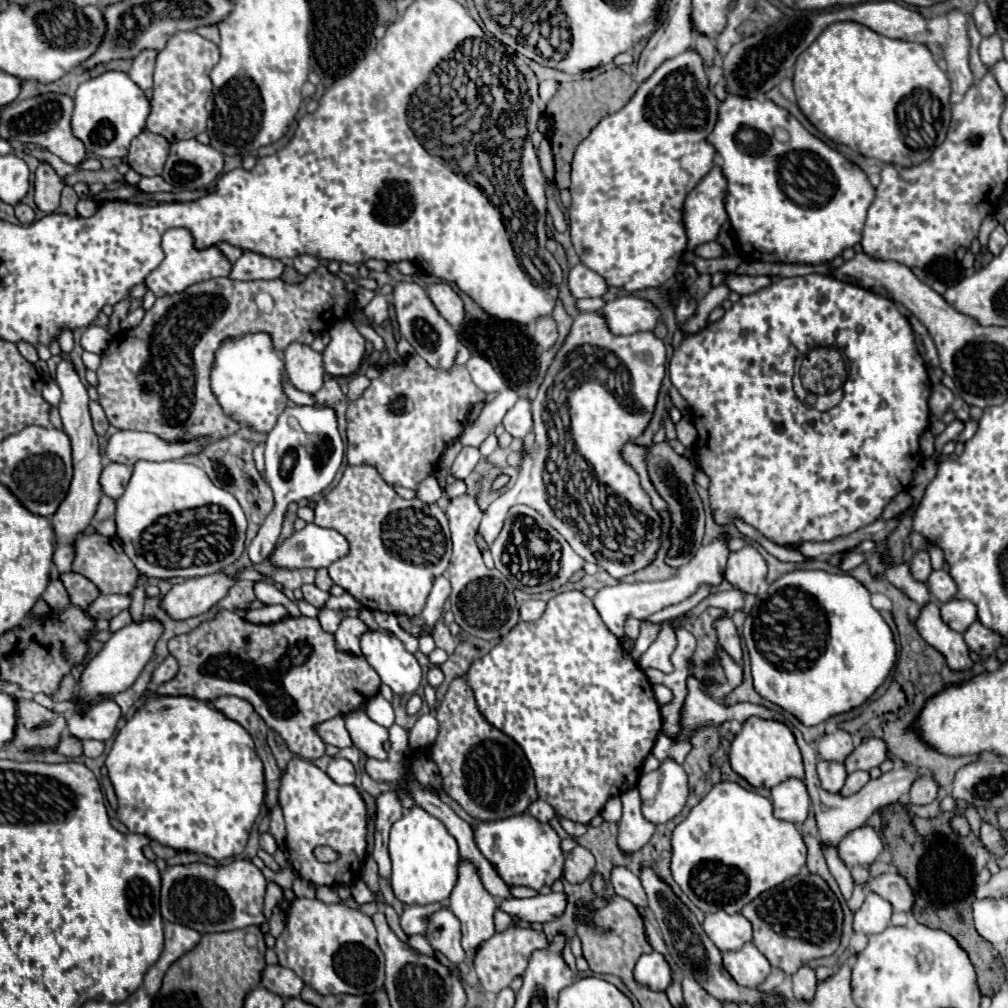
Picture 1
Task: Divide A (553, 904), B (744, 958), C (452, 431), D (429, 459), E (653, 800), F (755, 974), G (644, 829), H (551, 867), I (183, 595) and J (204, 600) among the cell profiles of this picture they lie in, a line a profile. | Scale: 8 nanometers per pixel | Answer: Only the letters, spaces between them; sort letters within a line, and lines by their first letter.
A
B F
C D
E
G
H
I J

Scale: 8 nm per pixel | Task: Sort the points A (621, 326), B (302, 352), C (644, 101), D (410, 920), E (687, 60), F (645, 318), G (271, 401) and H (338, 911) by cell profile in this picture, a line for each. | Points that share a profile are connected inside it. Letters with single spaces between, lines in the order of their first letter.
A F
B
C E
D
G
H

